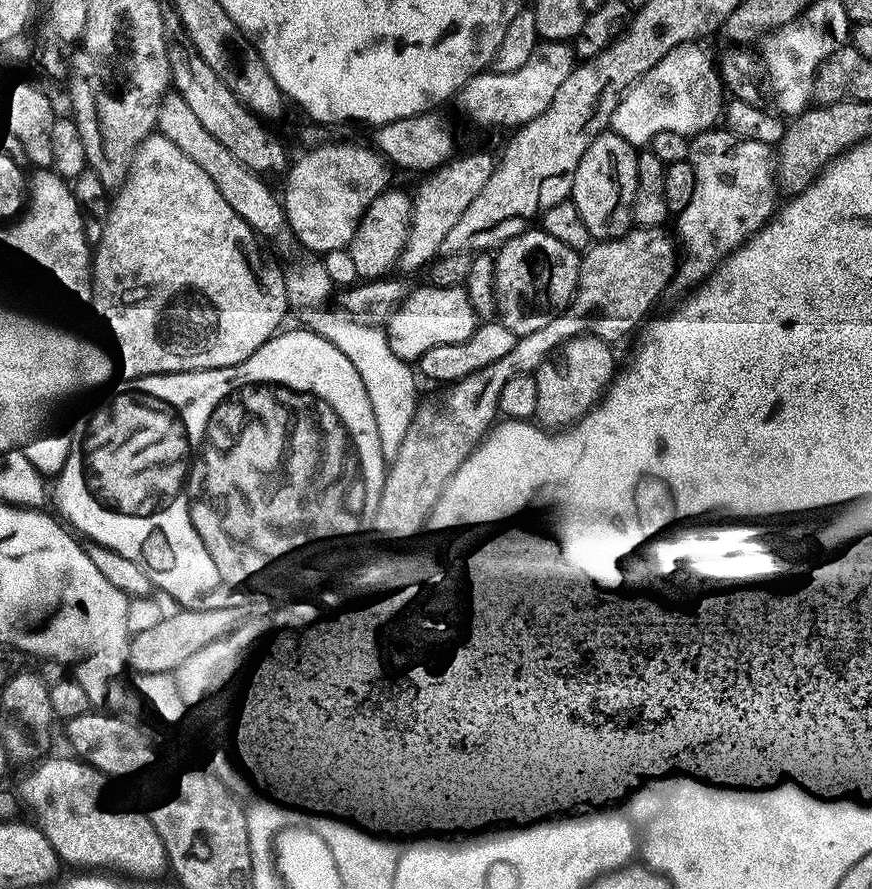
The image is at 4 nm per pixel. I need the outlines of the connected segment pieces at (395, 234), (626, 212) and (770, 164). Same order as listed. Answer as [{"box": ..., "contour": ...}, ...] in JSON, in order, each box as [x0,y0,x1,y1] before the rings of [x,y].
[{"box":[348,188,412,282],"contour":[[[396,188],[385,190],[370,205],[348,249],[360,279],[366,282],[385,279],[395,271],[411,235],[412,206],[411,195]]]},{"box":[570,130,640,241],"contour":[[[611,130],[603,132],[594,146],[586,150],[586,158],[582,158],[576,171],[570,200],[578,214],[582,214],[582,222],[586,222],[586,230],[590,230],[593,241],[617,240],[633,227],[632,211],[634,198],[638,194],[639,161],[640,152],[633,144]]]},{"box":[678,130,778,290],"contour":[[[709,130],[692,140],[690,163],[698,178],[698,190],[678,218],[678,244],[682,249],[678,280],[688,290],[703,284],[732,253],[774,219],[778,211],[776,161],[773,145],[750,142],[727,130]]]}]

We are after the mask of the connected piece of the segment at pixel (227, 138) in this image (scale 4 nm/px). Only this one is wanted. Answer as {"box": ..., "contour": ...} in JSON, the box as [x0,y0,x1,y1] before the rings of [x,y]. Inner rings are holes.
{"box":[164,10,290,177],"contour":[[[175,10],[169,11],[164,18],[166,38],[168,39],[168,57],[172,71],[172,83],[175,95],[180,96],[194,115],[202,121],[202,126],[238,158],[252,172],[265,177],[287,173],[290,168],[288,152],[268,133],[269,125],[259,116],[252,115],[244,103],[230,90],[230,86],[217,72],[210,68],[206,58],[198,52],[192,39]],[[265,172],[265,173],[264,173]],[[268,175],[268,176],[267,176]]]}

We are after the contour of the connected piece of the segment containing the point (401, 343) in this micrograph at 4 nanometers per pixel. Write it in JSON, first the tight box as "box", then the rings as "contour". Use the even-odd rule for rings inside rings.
{"box":[387,286,478,364],"contour":[[[425,286],[411,291],[387,325],[388,341],[398,358],[414,364],[430,350],[442,345],[460,345],[476,332],[478,317],[463,287]]]}

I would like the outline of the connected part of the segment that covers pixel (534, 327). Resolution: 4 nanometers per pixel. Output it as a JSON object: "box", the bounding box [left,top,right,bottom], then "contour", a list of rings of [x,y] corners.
{"box":[494,230,582,337],"contour":[[[543,230],[536,232],[524,232],[512,237],[510,242],[503,244],[495,253],[494,259],[496,262],[496,315],[499,323],[506,326],[506,330],[510,330],[516,337],[529,336],[530,334],[538,334],[538,330],[542,330],[546,326],[550,326],[550,322],[554,322],[558,317],[563,316],[569,311],[573,300],[576,299],[576,288],[580,284],[580,262],[582,259],[581,253],[570,250],[570,246],[562,246],[562,242],[558,242],[558,238],[550,238],[550,234],[546,234]]]}

